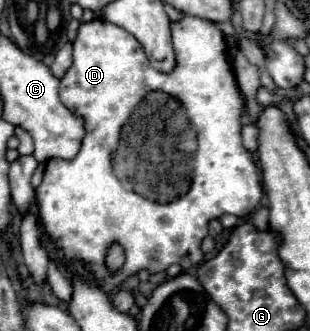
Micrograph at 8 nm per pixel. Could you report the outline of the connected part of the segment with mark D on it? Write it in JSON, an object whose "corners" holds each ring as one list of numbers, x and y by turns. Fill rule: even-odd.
{"corners":[[183,16,181,22,173,22,171,32,177,54,177,66,173,72,163,74,149,64,147,56,143,54,143,46,127,30,117,28,115,24,99,18,85,22,81,24,77,40,73,42,73,64,61,78,59,98,75,116,85,120,85,138,75,158,47,160,43,182,35,190,35,202,41,224,57,248,59,262,67,266,71,260,81,260,85,272,89,272,95,278,95,286,101,288,105,294,111,294,119,284,123,284,129,276,133,276,139,270,157,274,167,270,171,264,179,264,183,270,199,266,205,258,205,254,201,254,201,242,207,236,207,224,215,218,221,218,223,214,235,214,237,218,247,218,257,208,263,196,259,168,253,156,241,144,239,118,241,112,245,110,245,104,239,96,239,88,227,60,225,52,227,46,223,32,213,22,195,16],[153,90,161,90,167,94,167,138,161,138,161,156,159,156,161,170,155,172,157,174,155,196,149,196,149,200,153,202,147,202,147,198,135,194,131,188,125,188,121,180,117,180,111,166,111,152,119,146,121,126,125,124,133,108,145,98,145,94],[113,242,119,242,127,254,125,266,117,274,107,272,103,264,105,254]]}

